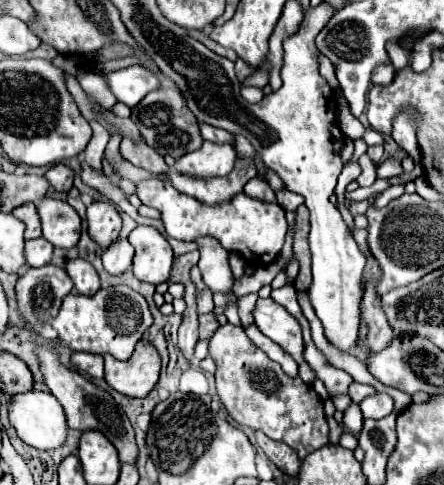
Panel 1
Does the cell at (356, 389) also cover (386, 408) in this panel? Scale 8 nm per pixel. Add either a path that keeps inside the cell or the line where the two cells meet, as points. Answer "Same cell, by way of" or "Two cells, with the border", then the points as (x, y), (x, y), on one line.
Two cells, with the border (359, 405), (362, 403), (362, 400), (364, 400), (364, 398), (373, 396), (374, 394), (376, 394), (377, 391)

